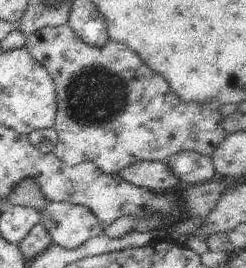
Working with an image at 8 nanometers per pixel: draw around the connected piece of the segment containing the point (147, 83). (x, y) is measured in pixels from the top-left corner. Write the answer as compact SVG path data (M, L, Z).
M63 24L35 31L29 35L25 46L33 59L45 67L55 83L57 113L53 128L58 138L53 152L69 167L91 161L104 173L117 175L135 163L145 160L163 162L173 154L184 151L196 151L203 157L212 157L213 151L217 151L228 134L221 127L221 102L214 99L207 105L183 103L179 95L171 91L167 81L159 73L151 71L145 63L141 63L141 58L125 43L108 40L103 47L93 47L85 43L71 26Z

